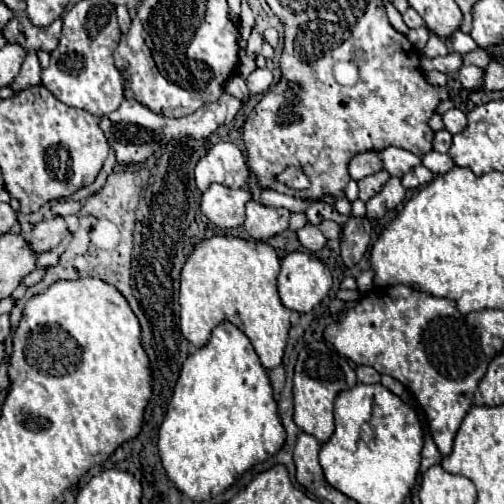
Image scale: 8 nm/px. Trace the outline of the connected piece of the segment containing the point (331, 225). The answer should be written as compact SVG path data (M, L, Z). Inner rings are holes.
M324 220L324 222L320 222L318 224L318 230L326 236L326 238L338 238L340 236L340 226L336 224L336 222L332 222L332 220Z

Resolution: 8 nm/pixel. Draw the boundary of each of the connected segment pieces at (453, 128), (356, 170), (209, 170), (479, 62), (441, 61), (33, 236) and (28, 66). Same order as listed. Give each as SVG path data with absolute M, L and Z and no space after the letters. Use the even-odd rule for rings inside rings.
M452 108L442 116L442 122L450 134L458 134L466 128L466 114L460 108Z
M374 152L356 154L348 164L348 172L350 172L352 180L360 180L360 178L364 178L376 170L382 170L382 164L378 162L378 156Z
M232 142L214 144L196 166L196 186L206 192L210 184L218 182L224 186L242 188L250 176L248 160L244 152Z
M476 48L474 52L470 52L470 54L464 56L464 64L474 64L474 66L478 66L478 68L486 68L488 62L490 62L490 58L492 58L492 56L490 56L486 50Z
M450 52L442 58L434 58L434 60L422 60L422 68L424 70L440 70L440 72L456 72L462 66L462 54L458 52Z
M54 216L54 218L44 218L40 224L36 224L34 230L26 236L26 242L34 254L40 254L52 250L66 238L70 238L70 232L66 230L66 222Z
M28 52L22 68L20 68L20 74L16 76L16 80L10 84L12 90L24 90L24 88L30 88L30 86L36 86L40 84L40 62L36 58L34 52Z

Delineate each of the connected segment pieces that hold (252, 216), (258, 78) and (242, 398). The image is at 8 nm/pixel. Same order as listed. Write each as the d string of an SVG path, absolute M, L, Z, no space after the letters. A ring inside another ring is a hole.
M250 200L246 204L246 222L244 228L254 240L268 240L288 228L290 210L264 206L258 200Z
M256 68L254 74L250 74L250 78L246 80L246 84L250 88L250 96L256 96L256 94L268 90L272 86L272 82L274 82L274 74L268 68Z
M228 320L220 322L212 330L208 344L186 358L158 436L160 458L170 480L194 502L222 494L240 474L282 448L286 432L278 416L268 370L260 364L250 338L238 326Z

